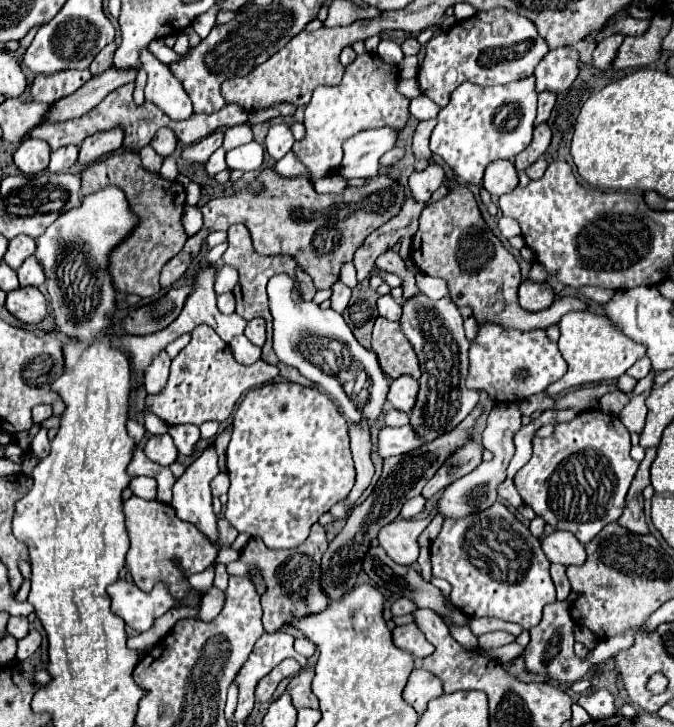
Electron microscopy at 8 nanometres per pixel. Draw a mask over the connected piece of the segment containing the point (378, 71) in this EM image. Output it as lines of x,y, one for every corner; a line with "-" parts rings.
364,53
358,55
344,73
344,79
336,87
316,87
310,103
304,111
304,139
296,141
292,153
300,159
300,163
308,169
308,179
316,181
332,175
340,167
340,147
342,143
358,131
374,129
374,127
394,127
402,129
408,121
408,103
404,95
396,91
398,83
398,67
386,65
378,55

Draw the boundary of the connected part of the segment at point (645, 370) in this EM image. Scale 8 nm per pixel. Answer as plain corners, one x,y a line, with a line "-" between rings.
644,357
644,359
640,359
640,361
636,361
626,373
630,375
630,377
634,377
634,379
642,379
642,377
646,377
648,373
650,373
650,359
648,357

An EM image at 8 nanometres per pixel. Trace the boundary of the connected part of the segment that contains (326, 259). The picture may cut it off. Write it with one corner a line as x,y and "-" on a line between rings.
264,169
240,191
198,207
204,225
196,235
188,237
182,251
162,267
160,285
170,287
182,277
192,257
198,255
206,233
228,231
230,225
244,223
252,231
252,241
260,255
290,255
312,277
316,289
330,289
330,285
338,281
340,265
352,261
358,245
362,245
374,229
398,215
402,203
404,187
386,175
372,177
366,187
350,187
340,195
320,195
306,177
282,177
274,169

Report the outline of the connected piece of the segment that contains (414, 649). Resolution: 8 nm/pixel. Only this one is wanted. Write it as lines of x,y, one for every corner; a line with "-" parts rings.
414,623
396,627
392,631
392,641
398,649
404,649
404,651
412,653
416,659
424,659
426,655
430,655
434,651
434,645
430,645
426,641
424,633

